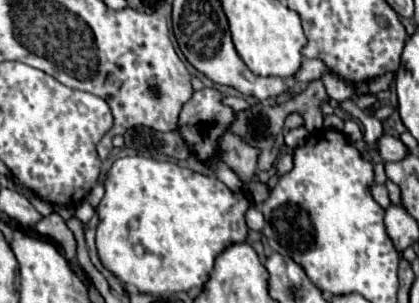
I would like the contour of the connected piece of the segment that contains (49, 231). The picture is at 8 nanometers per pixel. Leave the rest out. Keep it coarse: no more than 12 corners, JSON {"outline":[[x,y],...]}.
{"outline":[[57,212],[41,218],[35,230],[57,242],[67,260],[75,258],[75,238]]}

